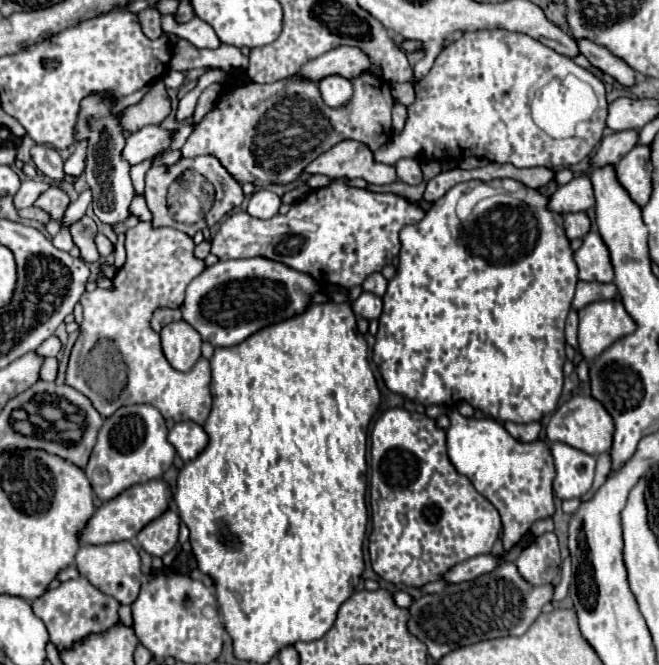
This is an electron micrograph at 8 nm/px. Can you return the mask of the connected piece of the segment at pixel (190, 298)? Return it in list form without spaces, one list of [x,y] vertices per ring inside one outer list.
[[[263,256],[221,260],[205,268],[187,286],[181,312],[183,320],[201,334],[203,342],[211,346],[235,346],[253,332],[303,312],[317,288],[317,282],[309,274],[297,272],[275,260],[265,260]]]

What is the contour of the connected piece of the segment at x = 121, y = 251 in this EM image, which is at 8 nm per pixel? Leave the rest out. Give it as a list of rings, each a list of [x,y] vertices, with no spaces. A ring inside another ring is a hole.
[[[125,233],[117,235],[117,242],[114,250],[114,266],[119,269],[123,266],[126,260],[126,251],[124,246]]]

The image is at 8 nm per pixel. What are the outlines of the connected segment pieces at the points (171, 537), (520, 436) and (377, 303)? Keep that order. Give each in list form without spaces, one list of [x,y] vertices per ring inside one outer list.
[[[167,508],[159,518],[149,522],[139,534],[137,540],[145,552],[151,556],[163,556],[175,548],[179,536],[179,516],[173,508]]]
[[[505,422],[503,426],[519,442],[533,442],[539,436],[539,432],[541,432],[541,422],[529,422],[529,424]]]
[[[363,292],[355,302],[353,302],[353,312],[361,318],[373,320],[379,318],[383,312],[383,300],[371,292]]]

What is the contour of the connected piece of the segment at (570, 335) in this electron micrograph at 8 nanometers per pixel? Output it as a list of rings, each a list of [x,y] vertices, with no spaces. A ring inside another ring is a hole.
[[[571,310],[567,318],[567,328],[565,328],[565,340],[569,346],[577,348],[577,312]]]

